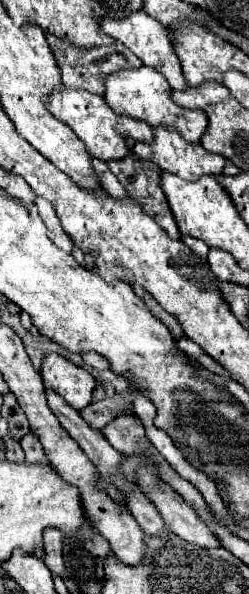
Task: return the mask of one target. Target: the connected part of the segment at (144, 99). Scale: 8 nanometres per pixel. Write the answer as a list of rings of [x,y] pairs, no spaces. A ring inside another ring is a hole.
[[[152,67],[122,69],[120,73],[114,73],[106,81],[106,97],[104,99],[112,107],[114,113],[128,115],[138,121],[146,121],[150,127],[160,127],[160,125],[170,127],[170,129],[178,131],[192,145],[200,143],[200,139],[208,127],[208,117],[202,111],[188,111],[170,99],[170,85],[168,85],[166,77],[160,75]]]

